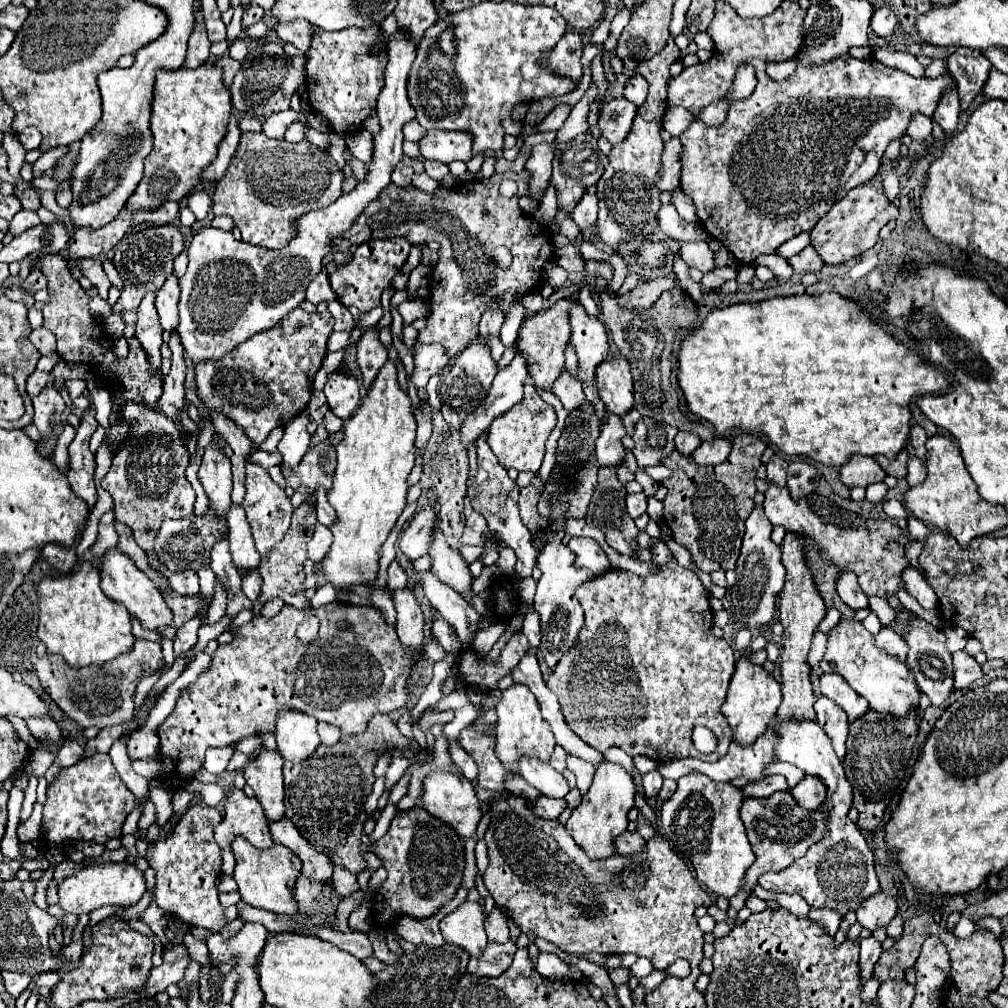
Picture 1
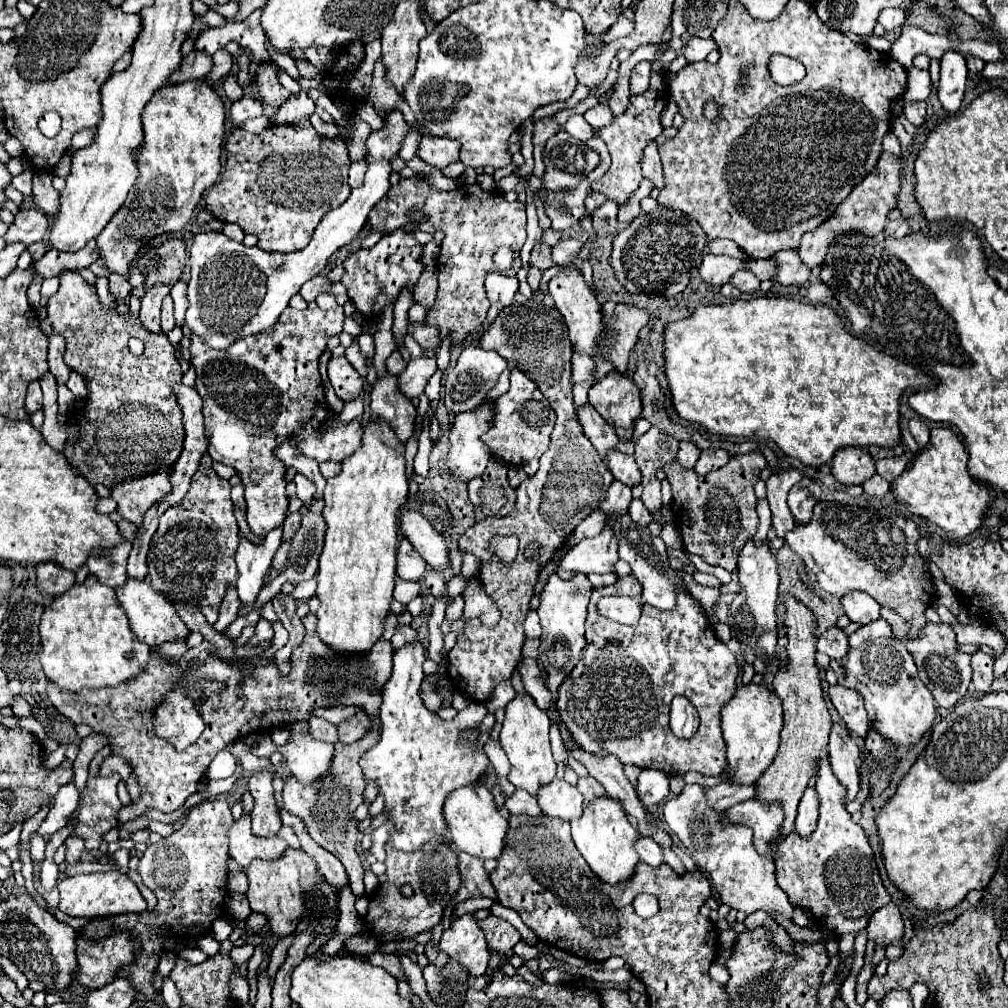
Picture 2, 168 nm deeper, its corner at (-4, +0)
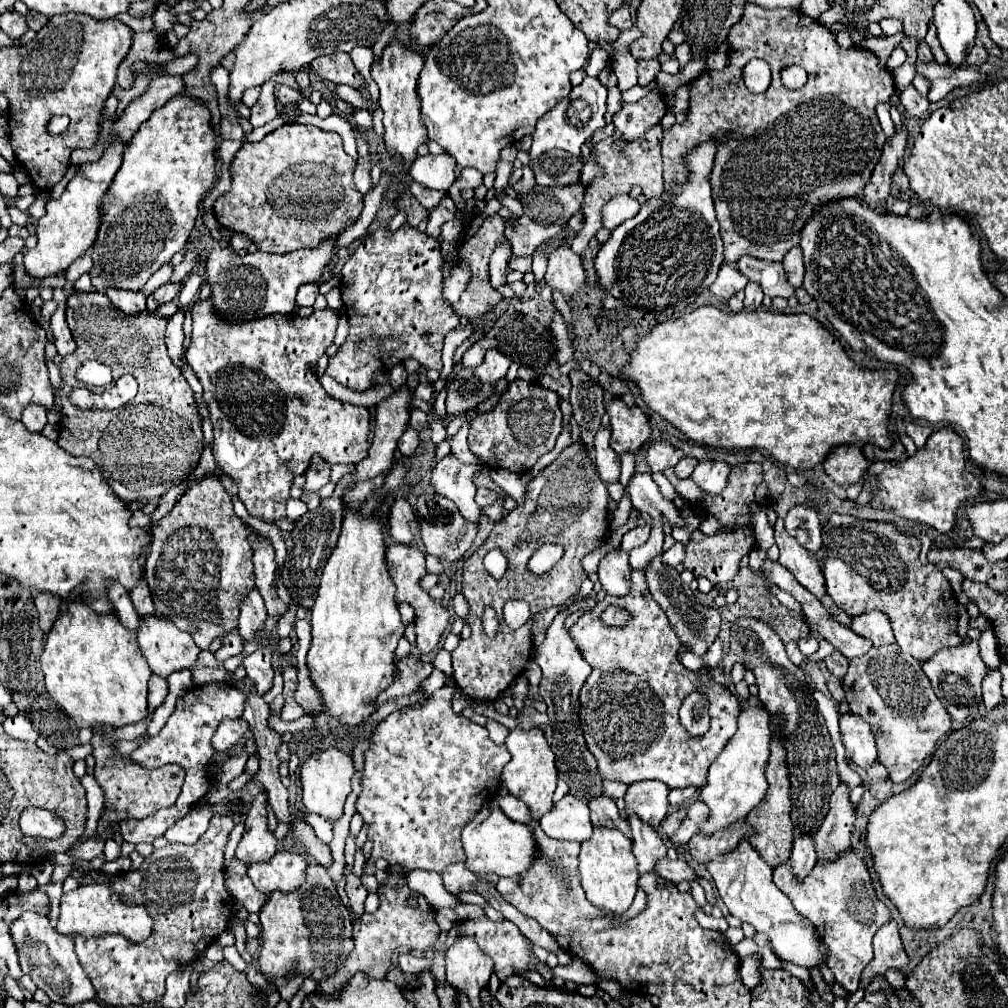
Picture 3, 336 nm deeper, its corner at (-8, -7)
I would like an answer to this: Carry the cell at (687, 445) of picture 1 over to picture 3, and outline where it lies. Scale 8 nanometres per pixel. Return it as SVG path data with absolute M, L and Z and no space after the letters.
M682 458L678 464L676 464L676 468L674 468L674 472L676 472L676 476L678 478L690 478L690 474L694 472L694 468L698 466L698 460L696 458Z

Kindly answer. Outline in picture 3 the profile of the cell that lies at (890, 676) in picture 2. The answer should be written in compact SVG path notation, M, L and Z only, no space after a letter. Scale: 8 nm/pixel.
M896 644L872 648L868 654L852 658L846 676L842 678L842 690L850 710L872 726L878 762L888 766L894 782L908 780L950 732L950 716L932 692L920 662L910 658L910 654L904 654Z

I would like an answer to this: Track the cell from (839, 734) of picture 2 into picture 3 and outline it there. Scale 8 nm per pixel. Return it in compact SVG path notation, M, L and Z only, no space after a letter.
M840 782L840 786L830 796L830 810L826 814L826 820L816 832L816 850L818 860L834 860L836 854L850 848L850 836L856 820L856 810L850 802L850 788L846 782Z

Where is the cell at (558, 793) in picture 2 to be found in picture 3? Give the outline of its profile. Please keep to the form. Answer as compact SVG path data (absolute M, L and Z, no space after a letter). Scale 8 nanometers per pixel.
M566 794L554 804L554 808L540 818L540 828L558 840L582 842L590 838L592 824L588 818L588 806L576 794Z

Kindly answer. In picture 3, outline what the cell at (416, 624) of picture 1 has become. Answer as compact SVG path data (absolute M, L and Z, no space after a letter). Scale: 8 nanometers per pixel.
M444 686L436 690L430 702L414 704L386 716L372 736L366 752L362 792L356 800L356 810L368 824L368 836L374 840L372 856L384 858L388 864L404 864L408 870L422 868L442 872L454 862L466 860L460 832L462 824L482 808L484 802L494 798L500 788L502 768L508 764L510 754L504 746L496 746L488 738L488 730L470 718L452 712L454 688Z

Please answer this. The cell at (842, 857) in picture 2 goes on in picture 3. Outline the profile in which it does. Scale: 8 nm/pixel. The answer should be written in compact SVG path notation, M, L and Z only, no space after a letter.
M856 850L842 852L836 860L818 862L806 878L796 878L788 862L774 868L774 884L792 900L794 908L808 918L828 948L828 966L838 984L850 994L860 986L860 974L872 960L872 938L890 920L890 908L876 896L868 866Z

